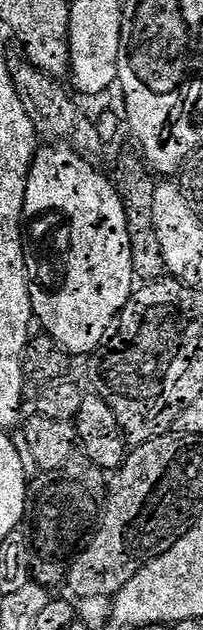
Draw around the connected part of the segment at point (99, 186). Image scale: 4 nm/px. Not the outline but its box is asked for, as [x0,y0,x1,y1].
[25,145,133,352]

